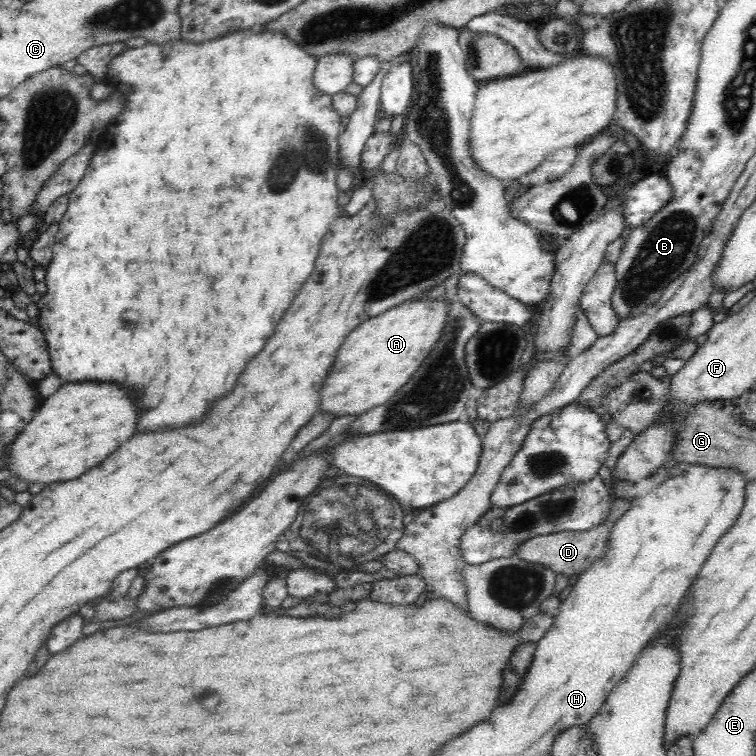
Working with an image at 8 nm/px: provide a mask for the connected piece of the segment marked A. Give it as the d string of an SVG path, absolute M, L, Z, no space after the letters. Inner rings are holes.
M420 298L404 302L388 312L362 322L342 344L336 362L322 388L320 410L336 417L364 414L367 410L388 402L422 366L434 344L440 340L449 315L451 302Z

